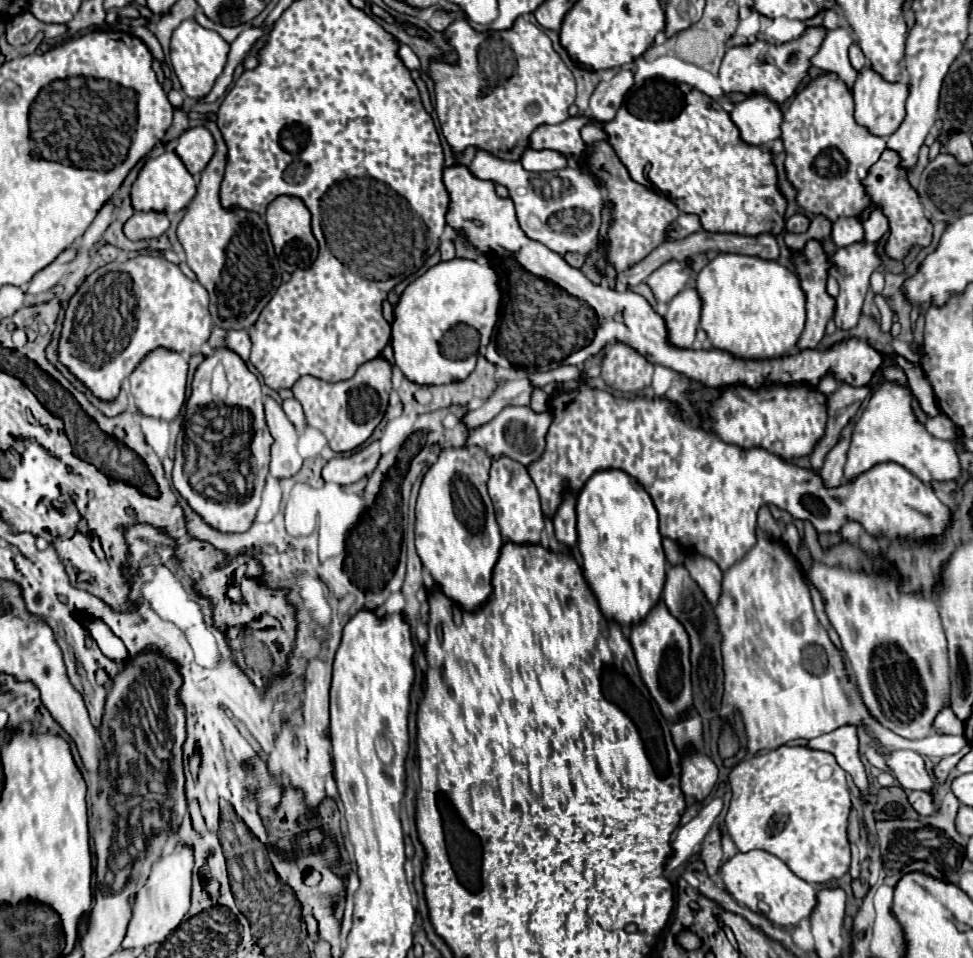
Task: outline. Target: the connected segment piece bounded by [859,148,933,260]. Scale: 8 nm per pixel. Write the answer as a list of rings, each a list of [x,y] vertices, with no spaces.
[[[885,148],[881,158],[869,168],[869,176],[863,180],[865,194],[869,196],[869,208],[861,212],[859,220],[865,220],[873,208],[881,208],[885,218],[889,220],[889,238],[885,242],[885,254],[893,260],[903,260],[913,246],[929,246],[933,238],[933,226],[923,214],[923,206],[919,202],[919,196],[915,188],[907,180],[905,168],[901,168],[901,156],[895,150]]]

